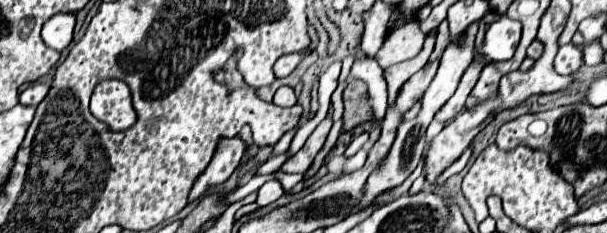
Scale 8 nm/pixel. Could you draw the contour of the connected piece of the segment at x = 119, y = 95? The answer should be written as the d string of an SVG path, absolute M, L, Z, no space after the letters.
M103 81L91 97L91 113L109 125L111 131L123 131L137 123L137 113L131 103L129 87L123 81Z

